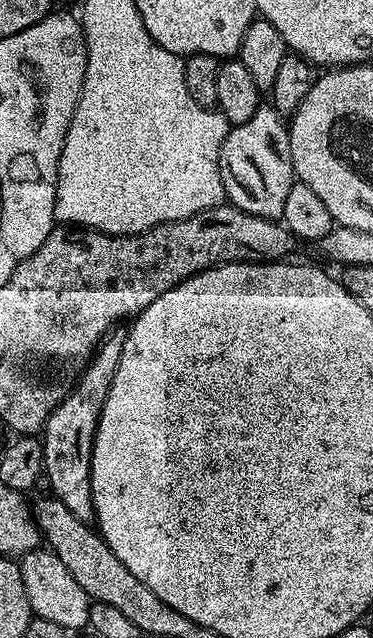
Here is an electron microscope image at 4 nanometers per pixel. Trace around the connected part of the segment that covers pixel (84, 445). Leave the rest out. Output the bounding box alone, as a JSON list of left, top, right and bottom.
[41,334,124,523]

